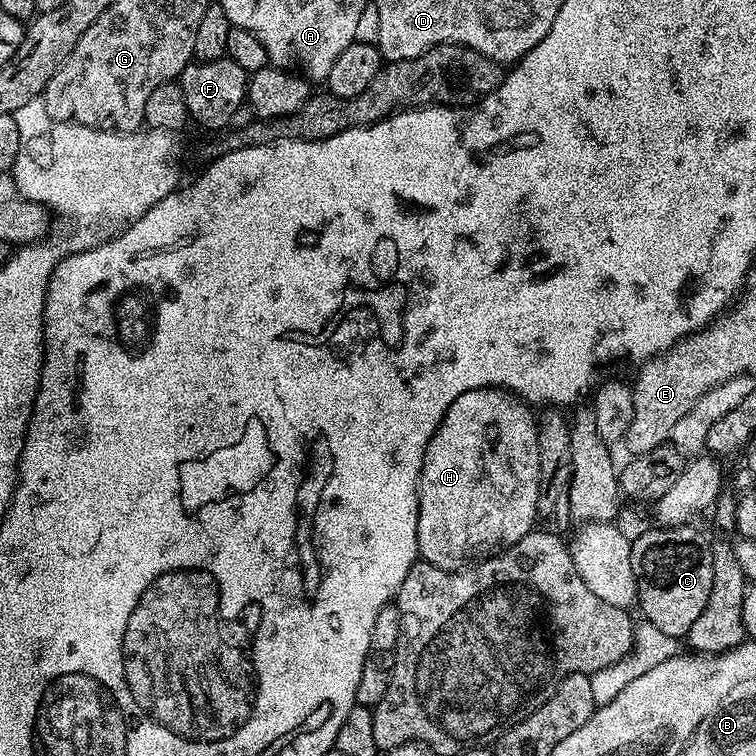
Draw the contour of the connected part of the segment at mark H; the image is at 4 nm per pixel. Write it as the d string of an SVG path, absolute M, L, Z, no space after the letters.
M479 388L462 394L450 406L450 410L442 418L434 438L426 446L424 465L420 471L420 501L418 502L418 556L425 564L433 564L447 572L460 570L465 567L464 560L479 562L487 560L489 556L495 556L497 552L518 542L527 532L533 531L532 524L538 517L540 506L540 479L538 478L538 420L533 409L525 404L519 396L503 388Z

